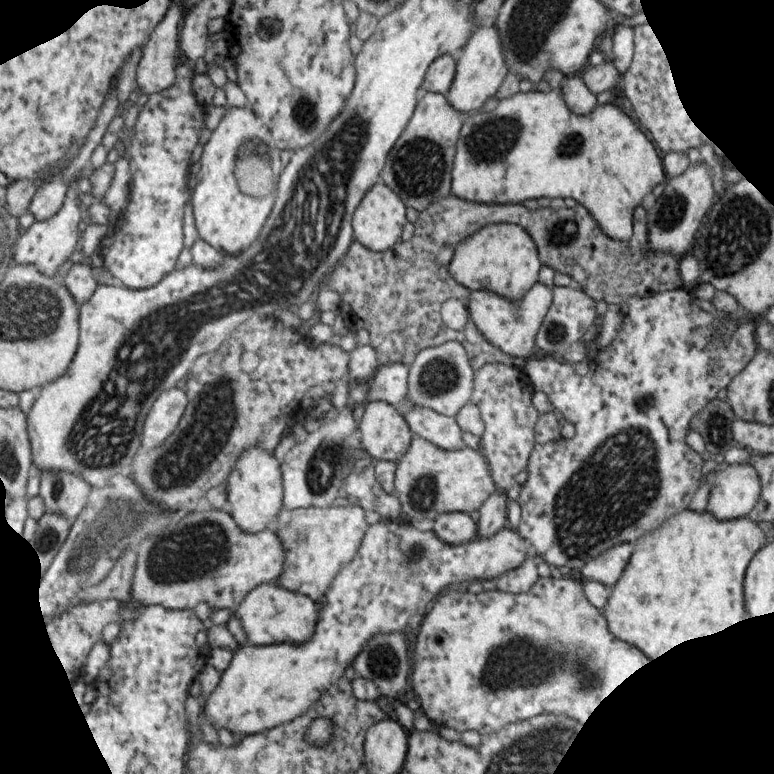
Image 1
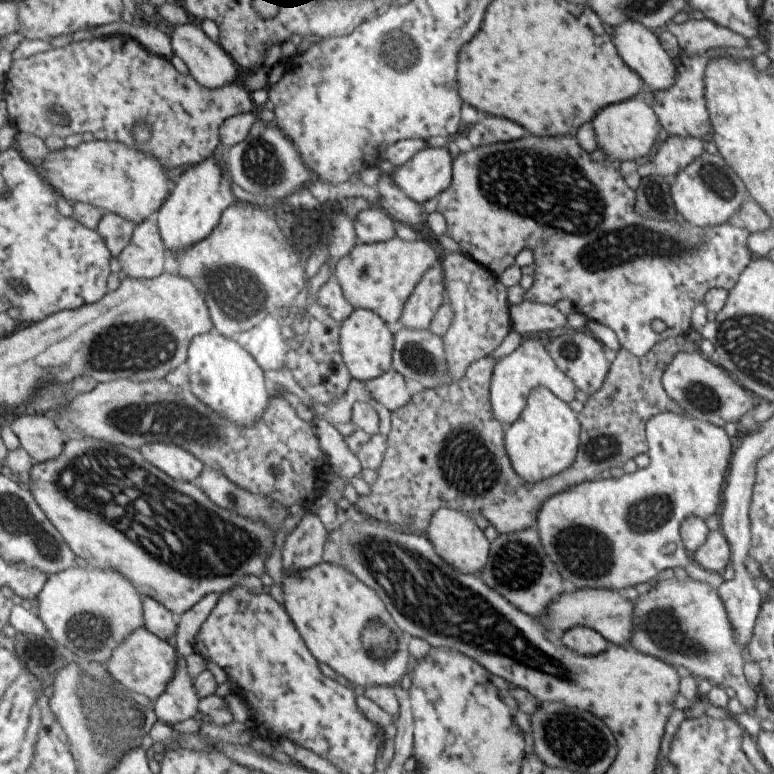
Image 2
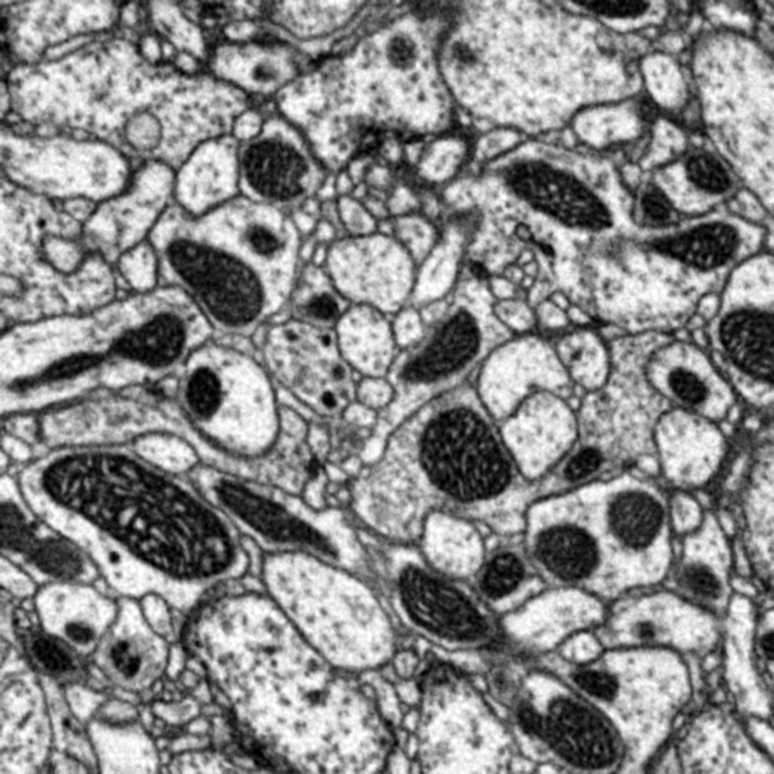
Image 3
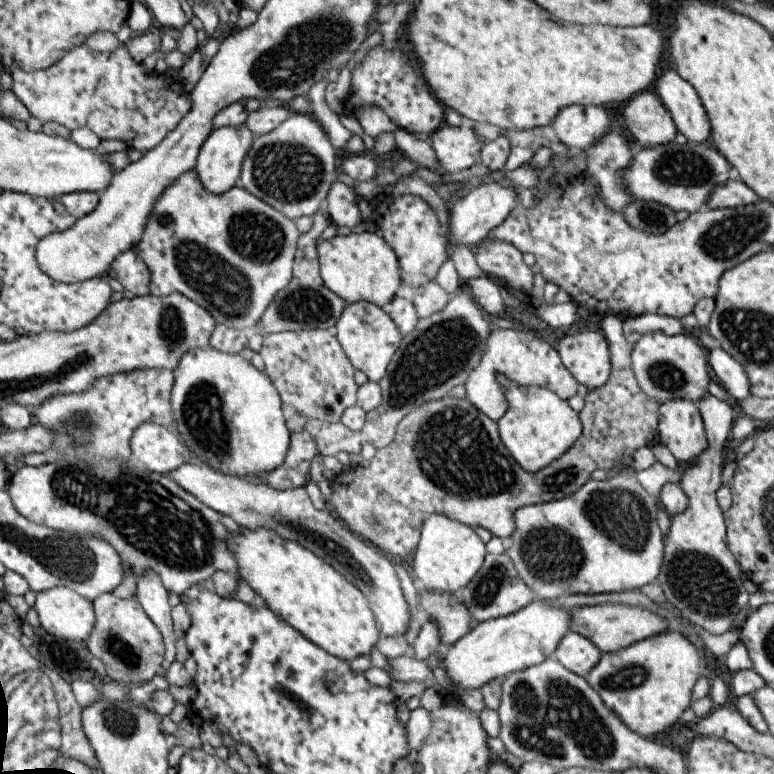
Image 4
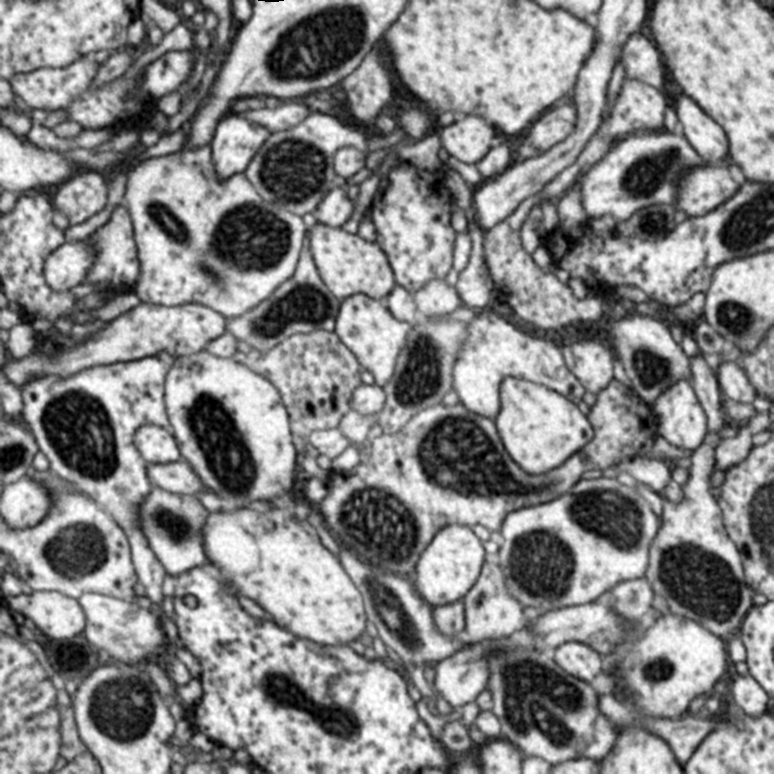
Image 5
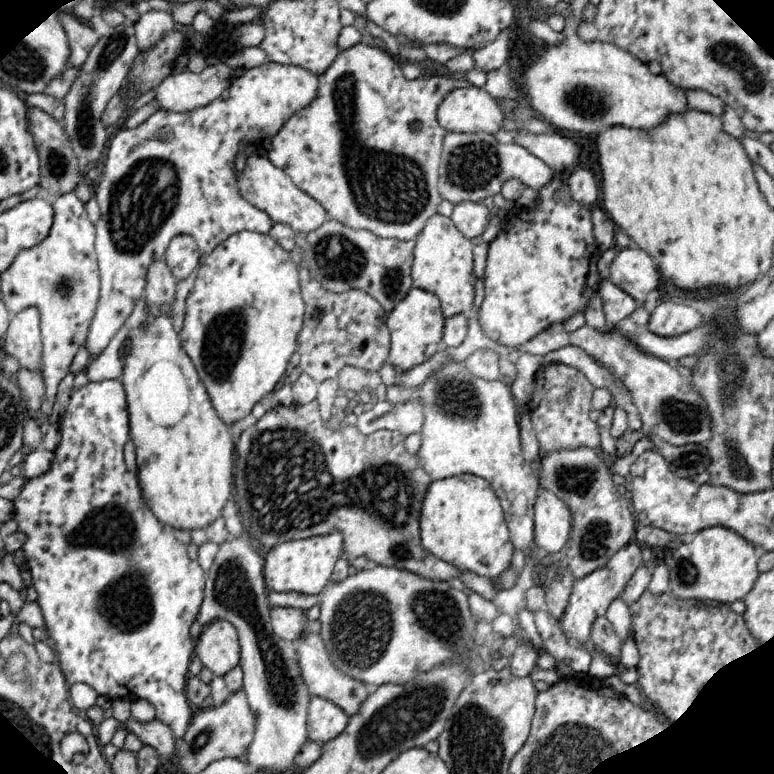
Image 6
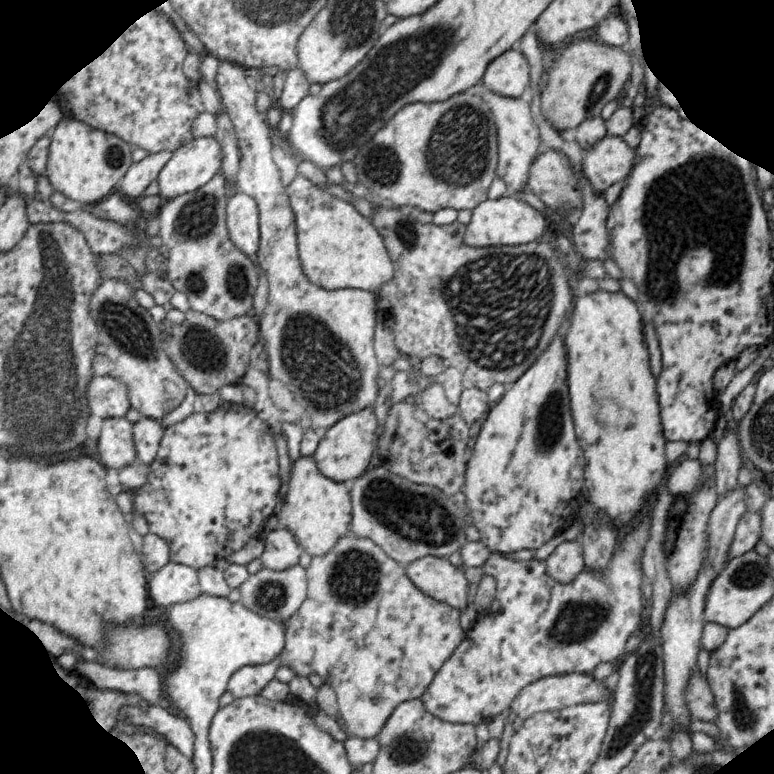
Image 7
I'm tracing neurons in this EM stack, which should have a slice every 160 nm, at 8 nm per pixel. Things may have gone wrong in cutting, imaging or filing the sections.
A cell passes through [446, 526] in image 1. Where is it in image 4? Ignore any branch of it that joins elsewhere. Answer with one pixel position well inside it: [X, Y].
[343, 208]

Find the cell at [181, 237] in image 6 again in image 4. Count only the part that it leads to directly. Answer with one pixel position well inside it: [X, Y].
[153, 447]

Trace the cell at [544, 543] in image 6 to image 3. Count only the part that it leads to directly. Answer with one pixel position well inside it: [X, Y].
[584, 354]

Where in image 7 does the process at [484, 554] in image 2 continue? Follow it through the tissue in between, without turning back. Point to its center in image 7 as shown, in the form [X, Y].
[506, 220]

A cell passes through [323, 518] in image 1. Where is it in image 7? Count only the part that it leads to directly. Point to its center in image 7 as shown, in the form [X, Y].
[366, 628]

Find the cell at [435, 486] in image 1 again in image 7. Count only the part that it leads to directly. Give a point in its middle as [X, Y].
[318, 511]

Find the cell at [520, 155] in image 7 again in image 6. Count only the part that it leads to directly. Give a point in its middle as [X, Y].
[320, 677]

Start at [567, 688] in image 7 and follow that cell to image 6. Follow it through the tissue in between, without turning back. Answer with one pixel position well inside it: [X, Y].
[183, 92]

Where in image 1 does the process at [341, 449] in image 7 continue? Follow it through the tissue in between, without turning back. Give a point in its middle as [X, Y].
[384, 436]

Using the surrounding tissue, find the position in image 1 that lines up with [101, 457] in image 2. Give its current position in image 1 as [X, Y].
[102, 464]

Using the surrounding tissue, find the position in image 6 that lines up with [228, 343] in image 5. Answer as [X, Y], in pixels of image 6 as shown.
[305, 244]

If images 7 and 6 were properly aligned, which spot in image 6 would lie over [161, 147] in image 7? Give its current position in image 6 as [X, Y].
[647, 589]

